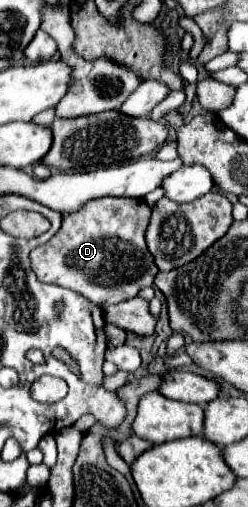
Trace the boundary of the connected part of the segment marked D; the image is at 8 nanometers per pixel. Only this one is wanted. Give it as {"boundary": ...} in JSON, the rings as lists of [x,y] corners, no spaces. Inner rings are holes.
{"boundary":[[[92,199],[78,211],[62,215],[58,233],[32,251],[32,269],[40,281],[74,289],[100,307],[128,301],[136,297],[140,289],[150,287],[158,273],[144,241],[148,219],[150,207],[144,199]]]}

